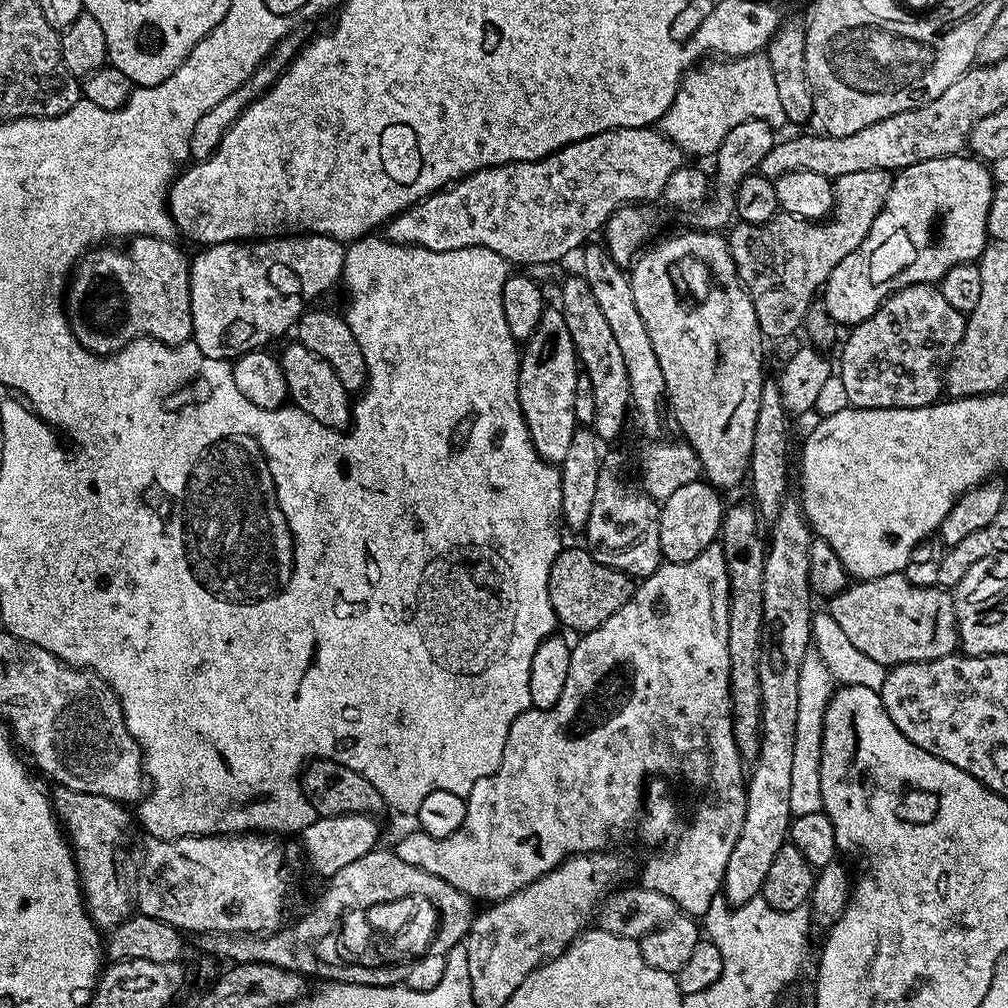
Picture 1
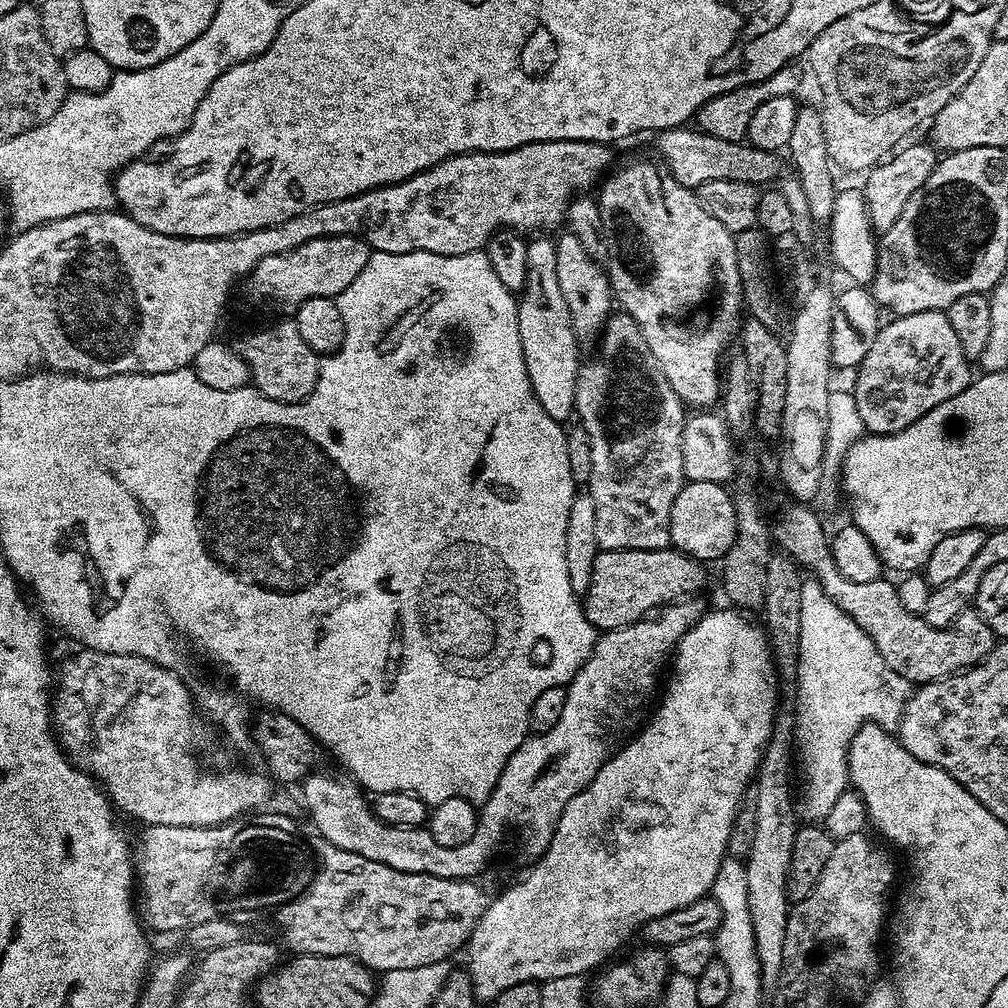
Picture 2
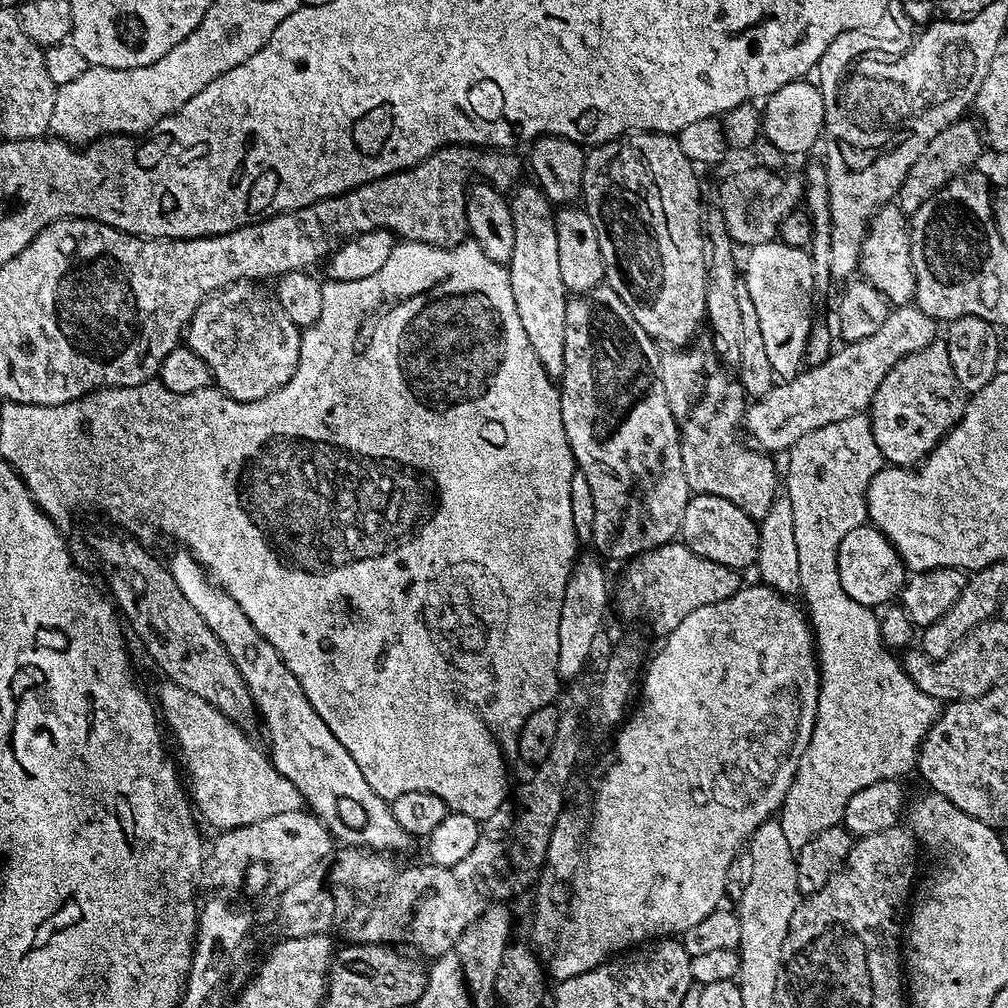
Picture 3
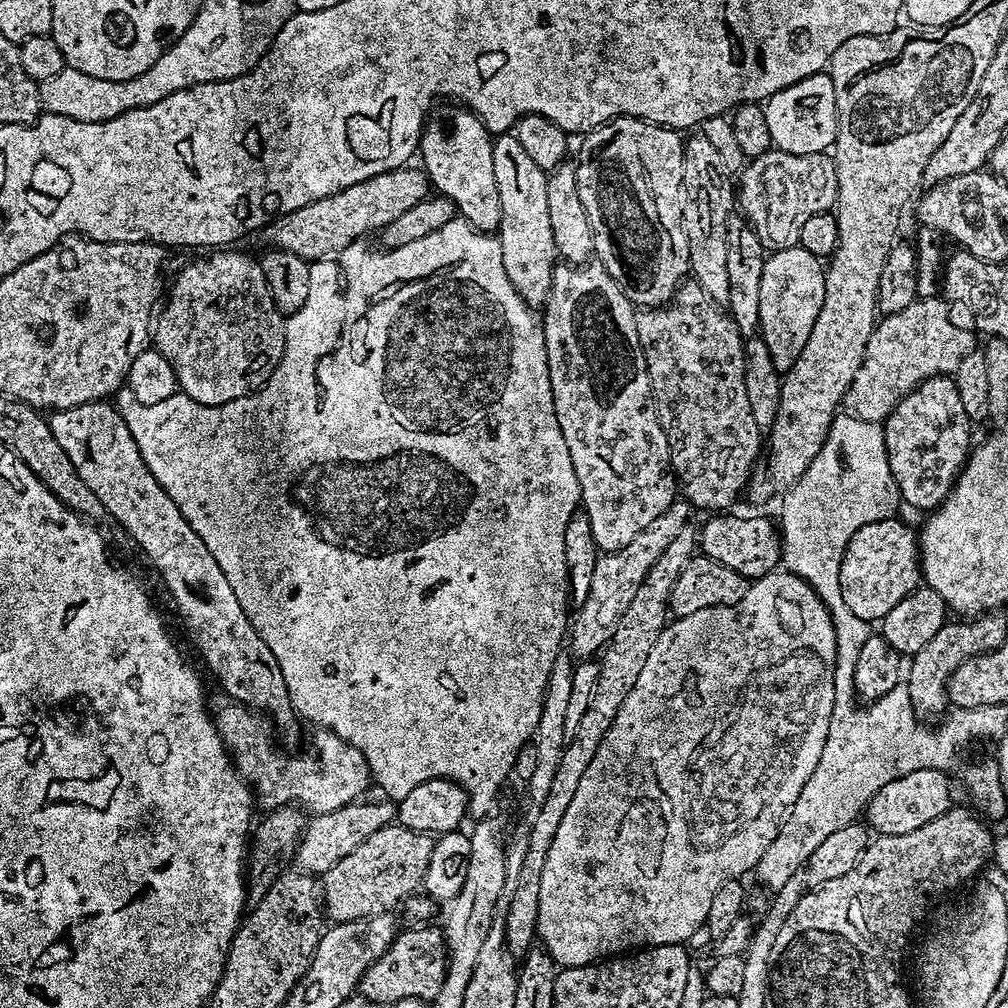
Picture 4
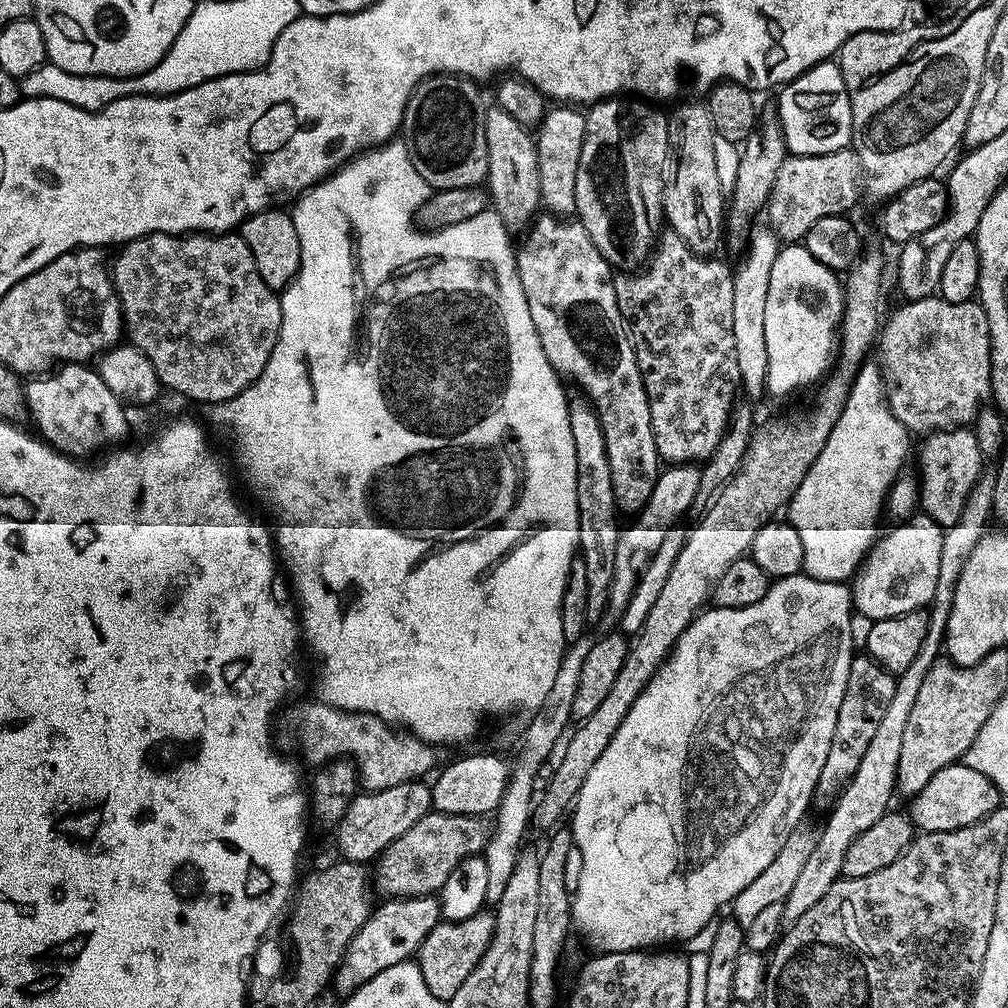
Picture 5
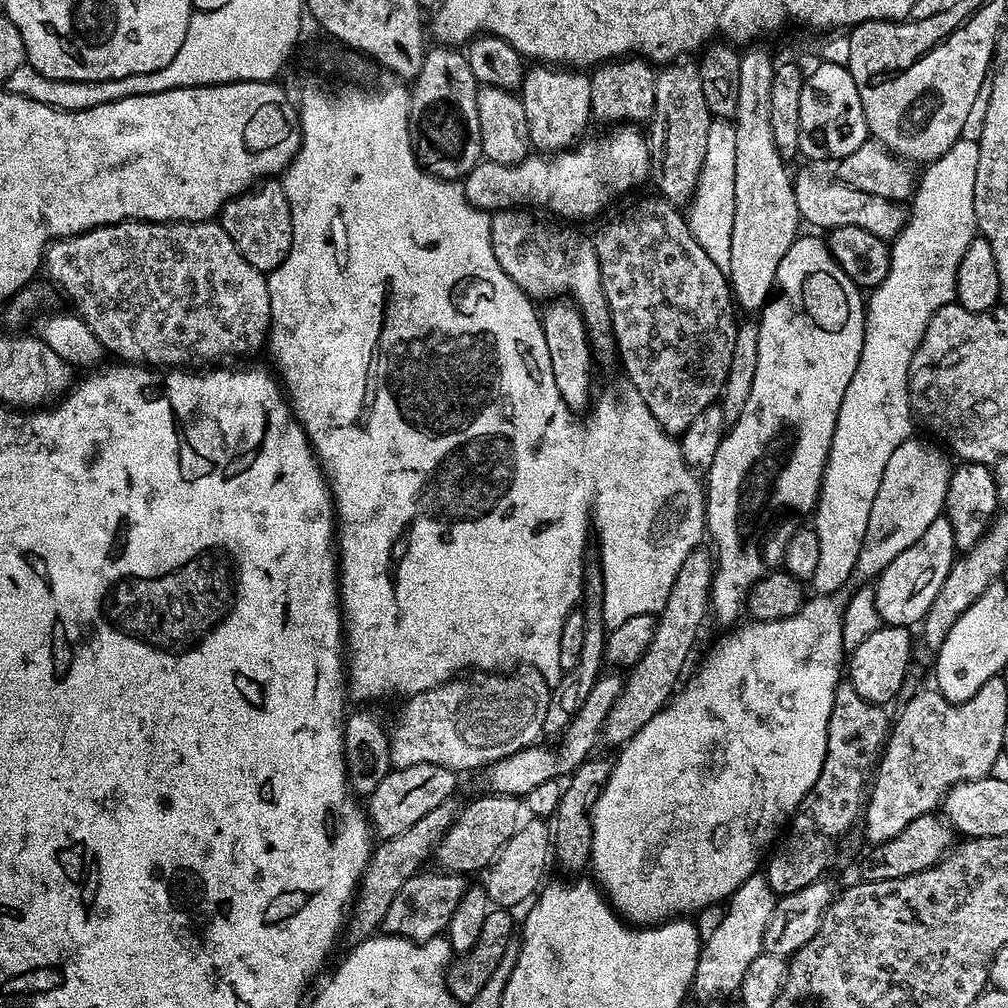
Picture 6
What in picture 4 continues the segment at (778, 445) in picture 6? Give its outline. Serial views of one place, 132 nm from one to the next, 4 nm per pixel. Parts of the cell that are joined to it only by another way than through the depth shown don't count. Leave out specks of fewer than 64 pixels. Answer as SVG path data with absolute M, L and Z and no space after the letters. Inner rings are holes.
M799 246L771 253L765 259L760 279L759 331L772 357L794 358L802 346L806 346L806 338L810 338L810 330L814 330L818 310L822 310L824 270L821 257Z

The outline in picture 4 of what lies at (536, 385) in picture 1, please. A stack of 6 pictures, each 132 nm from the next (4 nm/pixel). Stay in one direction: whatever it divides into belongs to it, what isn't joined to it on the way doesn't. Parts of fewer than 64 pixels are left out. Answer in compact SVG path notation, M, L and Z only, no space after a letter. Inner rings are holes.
M500 134L492 141L494 156L494 182L498 186L498 202L500 203L500 226L498 239L502 250L502 266L506 266L506 278L514 286L529 309L543 309L552 285L552 271L556 268L558 257L554 246L554 232L550 230L550 216L546 207L546 173L522 150L522 142L518 142L515 134Z

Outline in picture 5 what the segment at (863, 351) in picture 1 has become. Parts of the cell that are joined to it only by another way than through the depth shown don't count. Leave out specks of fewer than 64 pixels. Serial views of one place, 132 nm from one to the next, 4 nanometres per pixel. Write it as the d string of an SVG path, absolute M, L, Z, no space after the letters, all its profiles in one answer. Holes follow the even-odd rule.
M967 427L934 432L921 440L924 441L920 444L919 507L923 515L929 516L935 524L947 530L953 528L962 518L968 498L985 471L986 457L978 446L975 431Z

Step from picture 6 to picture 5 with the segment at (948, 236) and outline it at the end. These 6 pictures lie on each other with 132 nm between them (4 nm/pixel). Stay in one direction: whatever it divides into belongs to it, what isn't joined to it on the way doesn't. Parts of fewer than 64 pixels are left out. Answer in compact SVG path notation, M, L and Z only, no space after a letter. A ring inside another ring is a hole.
M879 363L861 364L846 398L846 406L834 430L830 430L826 446L822 446L822 454L818 454L806 478L786 505L787 523L792 524L802 537L803 571L807 575L826 582L848 582L857 575L858 569L865 563L866 554L873 551L872 539L876 536L876 523L880 520L880 512L882 516L888 491L892 489L892 483L903 469L900 467L904 464L904 436L906 437L906 430L902 422L894 418L888 405L886 381Z

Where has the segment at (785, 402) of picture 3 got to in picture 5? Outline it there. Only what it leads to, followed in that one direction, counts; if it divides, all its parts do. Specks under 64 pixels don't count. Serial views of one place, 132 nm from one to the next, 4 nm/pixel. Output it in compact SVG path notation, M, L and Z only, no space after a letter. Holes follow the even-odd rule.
M933 294L921 300L902 304L892 317L887 317L878 336L878 363L886 381L888 405L909 433L931 434L962 428L981 415L980 403L992 395L990 378L990 334L982 306L972 300L961 304L946 302Z

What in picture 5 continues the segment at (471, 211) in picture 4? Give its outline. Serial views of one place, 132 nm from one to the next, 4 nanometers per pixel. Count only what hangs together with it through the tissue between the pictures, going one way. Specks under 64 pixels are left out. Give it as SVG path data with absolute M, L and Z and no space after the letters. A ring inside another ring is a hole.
M437 74L419 81L408 98L402 125L402 142L408 148L408 157L429 189L478 188L488 178L488 151L484 114L486 103L480 97L477 81L455 74Z

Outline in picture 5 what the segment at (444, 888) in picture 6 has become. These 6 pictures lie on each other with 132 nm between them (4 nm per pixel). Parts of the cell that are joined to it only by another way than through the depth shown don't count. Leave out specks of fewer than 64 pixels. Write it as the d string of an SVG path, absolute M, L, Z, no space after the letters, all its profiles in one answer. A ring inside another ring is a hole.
M435 895L398 896L380 903L373 907L362 930L354 934L340 967L336 970L334 988L337 988L340 994L354 992L367 980L374 978L374 974L382 974L382 970L390 970L390 966L398 966L402 962L412 960L422 946L426 934L430 934L434 926L442 923L440 902Z

